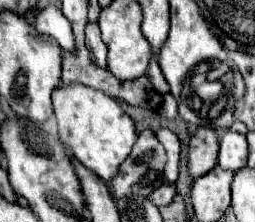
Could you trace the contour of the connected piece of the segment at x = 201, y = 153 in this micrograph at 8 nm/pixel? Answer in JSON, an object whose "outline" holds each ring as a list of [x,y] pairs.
{"outline":[[[196,128],[190,140],[188,150],[188,166],[192,178],[204,176],[218,164],[218,136],[216,130],[210,128]]]}

